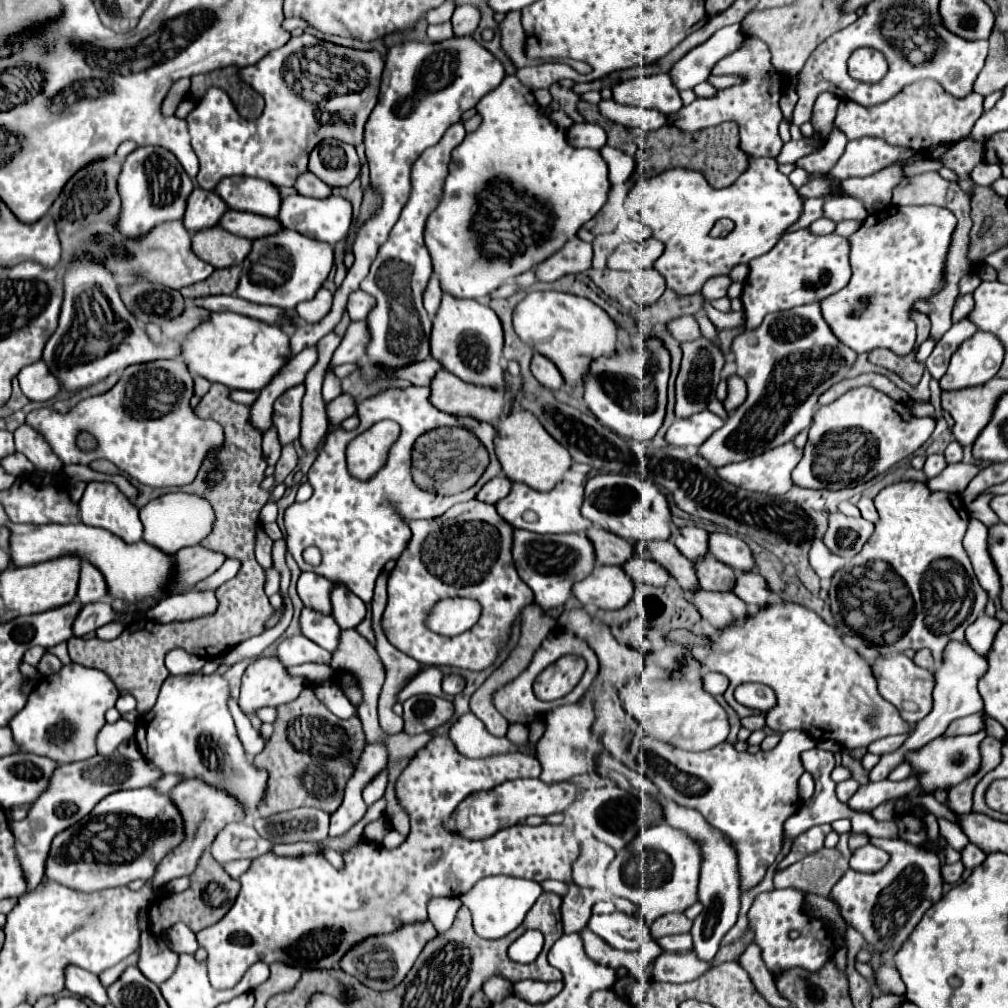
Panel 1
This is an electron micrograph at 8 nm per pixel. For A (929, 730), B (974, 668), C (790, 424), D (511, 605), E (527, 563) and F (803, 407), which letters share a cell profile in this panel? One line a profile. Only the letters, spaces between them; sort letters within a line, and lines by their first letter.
A B
C F
D
E

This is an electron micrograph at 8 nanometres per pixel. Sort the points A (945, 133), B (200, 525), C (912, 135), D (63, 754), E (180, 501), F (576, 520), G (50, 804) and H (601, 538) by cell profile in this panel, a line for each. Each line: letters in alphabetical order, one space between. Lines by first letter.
A C
B E
D
F
G
H

